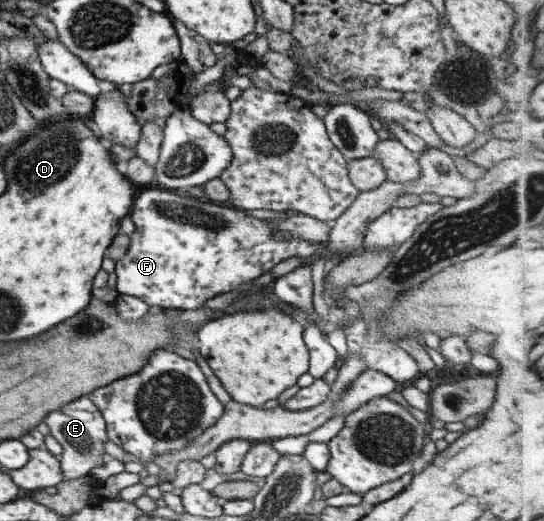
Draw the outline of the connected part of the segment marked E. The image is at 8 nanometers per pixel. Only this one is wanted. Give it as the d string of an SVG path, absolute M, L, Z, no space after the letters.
M84 395L69 402L50 411L42 421L49 429L49 434L62 446L59 466L63 481L86 476L94 466L101 466L106 455L102 444L108 440L105 421L90 398Z

